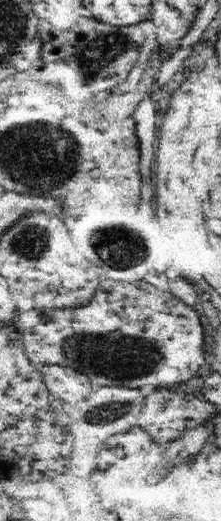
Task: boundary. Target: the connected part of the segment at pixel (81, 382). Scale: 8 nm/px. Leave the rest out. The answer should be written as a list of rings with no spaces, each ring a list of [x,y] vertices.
[[[58,364],[38,365],[42,379],[54,400],[73,400],[84,398],[94,386],[86,374]]]

